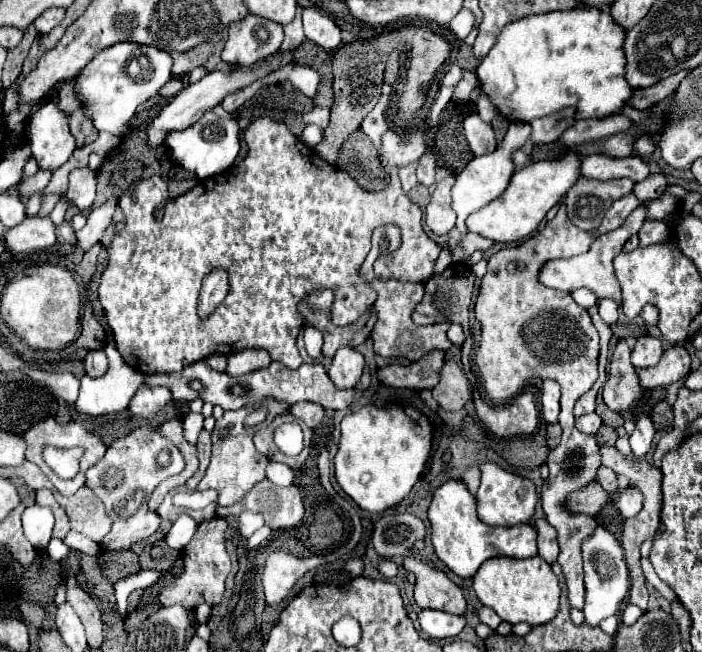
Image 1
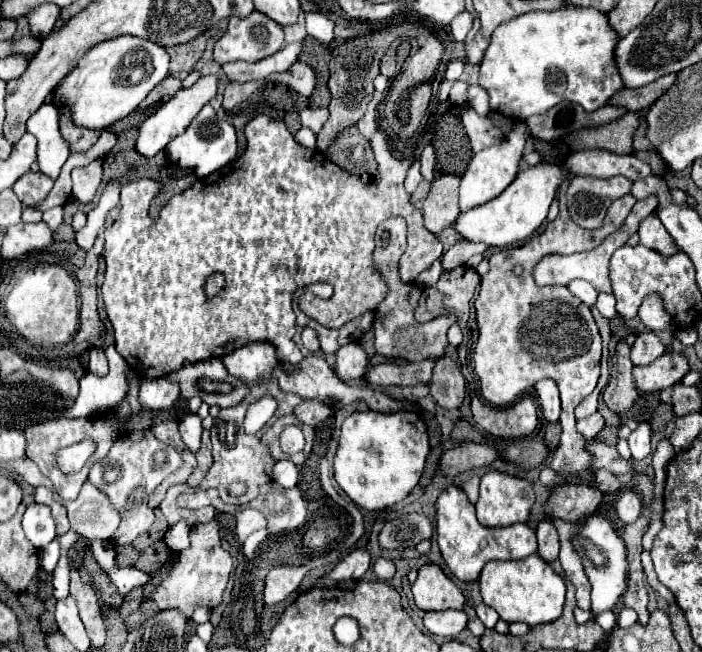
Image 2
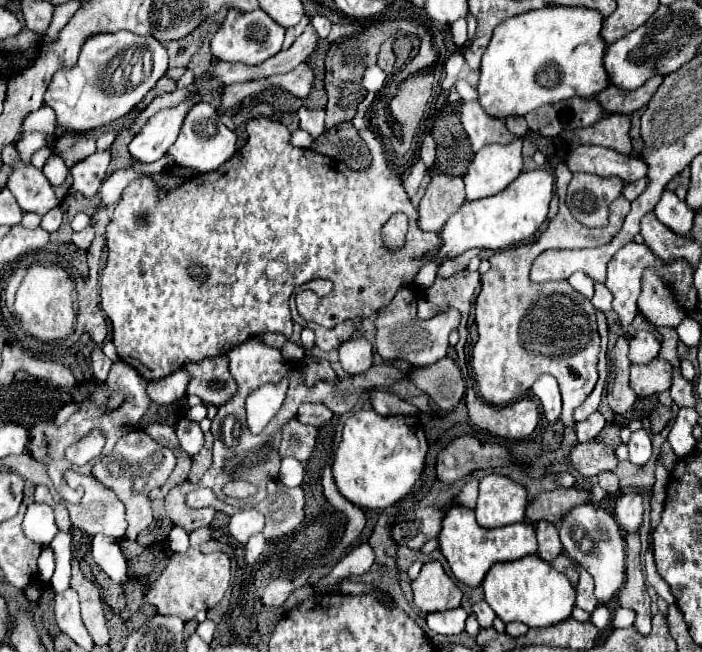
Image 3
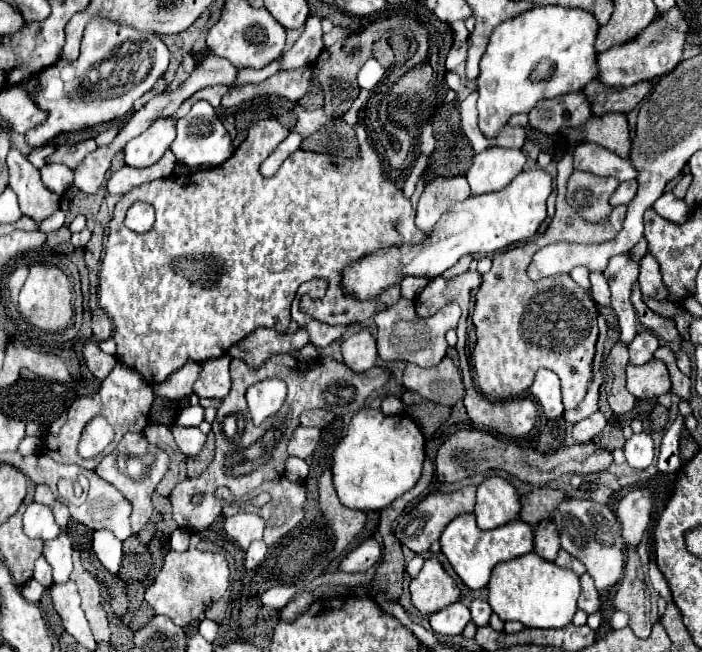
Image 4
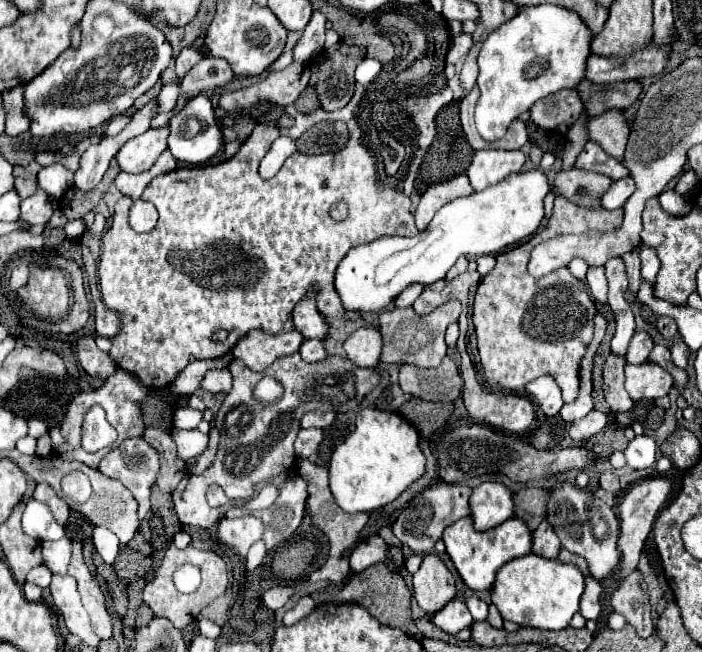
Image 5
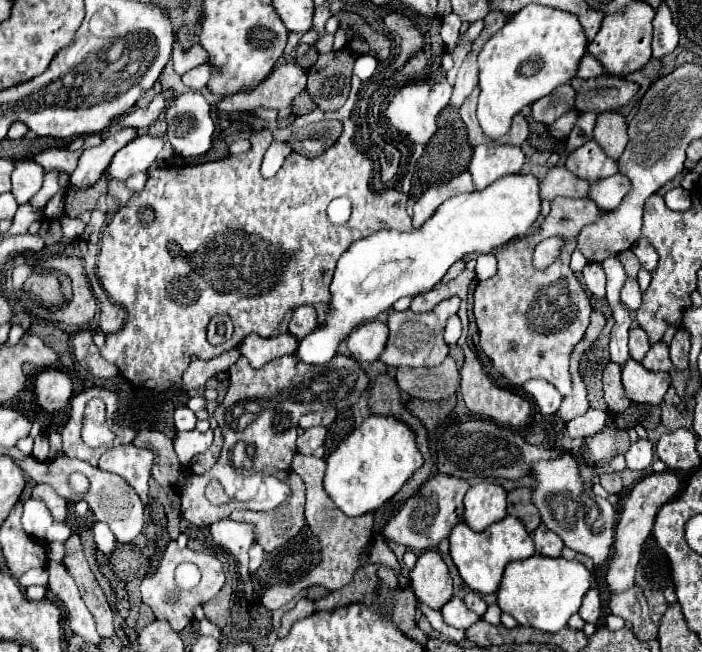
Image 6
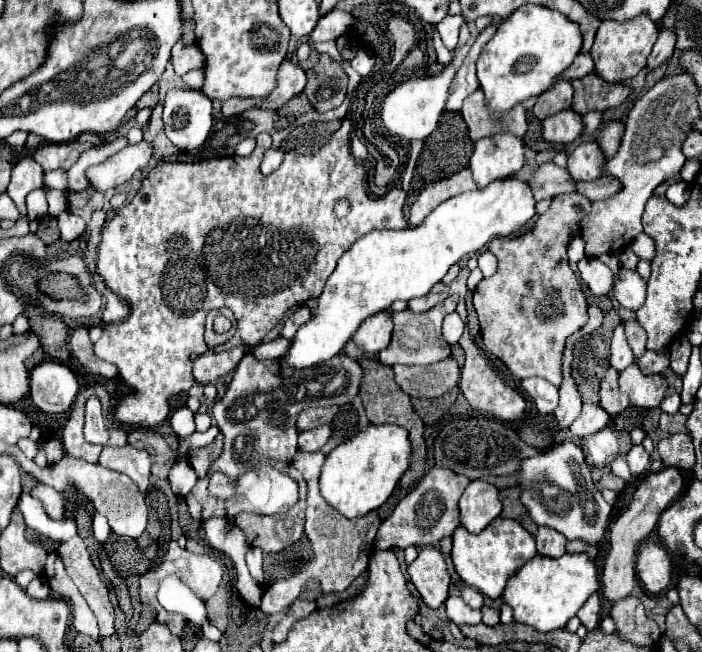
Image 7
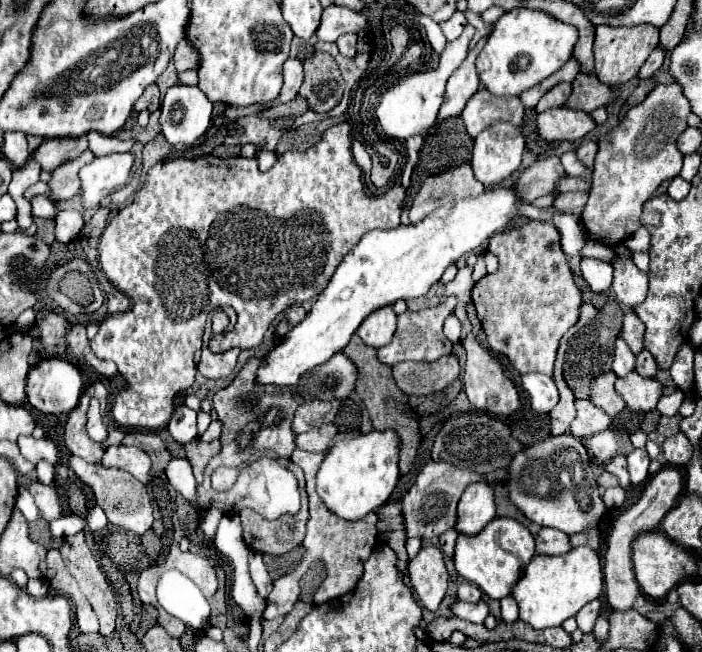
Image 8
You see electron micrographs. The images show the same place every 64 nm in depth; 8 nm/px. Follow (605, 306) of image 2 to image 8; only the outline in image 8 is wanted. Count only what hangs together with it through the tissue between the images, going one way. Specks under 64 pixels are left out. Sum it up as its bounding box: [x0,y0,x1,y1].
[580,258,612,292]

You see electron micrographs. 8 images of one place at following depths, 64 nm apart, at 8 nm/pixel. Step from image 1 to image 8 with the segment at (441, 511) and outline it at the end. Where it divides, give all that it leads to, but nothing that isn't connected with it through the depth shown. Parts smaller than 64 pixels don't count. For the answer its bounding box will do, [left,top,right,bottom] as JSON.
[454,518,534,600]

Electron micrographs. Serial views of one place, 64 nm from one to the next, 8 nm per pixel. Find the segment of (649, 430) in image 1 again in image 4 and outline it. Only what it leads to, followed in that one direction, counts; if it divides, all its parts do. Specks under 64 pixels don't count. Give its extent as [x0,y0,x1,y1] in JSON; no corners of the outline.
[624,432,654,470]

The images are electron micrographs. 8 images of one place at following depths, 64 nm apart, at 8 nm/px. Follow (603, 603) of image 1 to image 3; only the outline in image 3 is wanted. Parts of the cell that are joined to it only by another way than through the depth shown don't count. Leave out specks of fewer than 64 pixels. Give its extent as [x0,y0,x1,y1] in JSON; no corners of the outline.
[560,506,626,604]

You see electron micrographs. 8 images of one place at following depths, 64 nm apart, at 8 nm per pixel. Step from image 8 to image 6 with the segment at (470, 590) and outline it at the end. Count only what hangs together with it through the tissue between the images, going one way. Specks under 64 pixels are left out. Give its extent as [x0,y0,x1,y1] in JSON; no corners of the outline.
[464,592,486,614]

